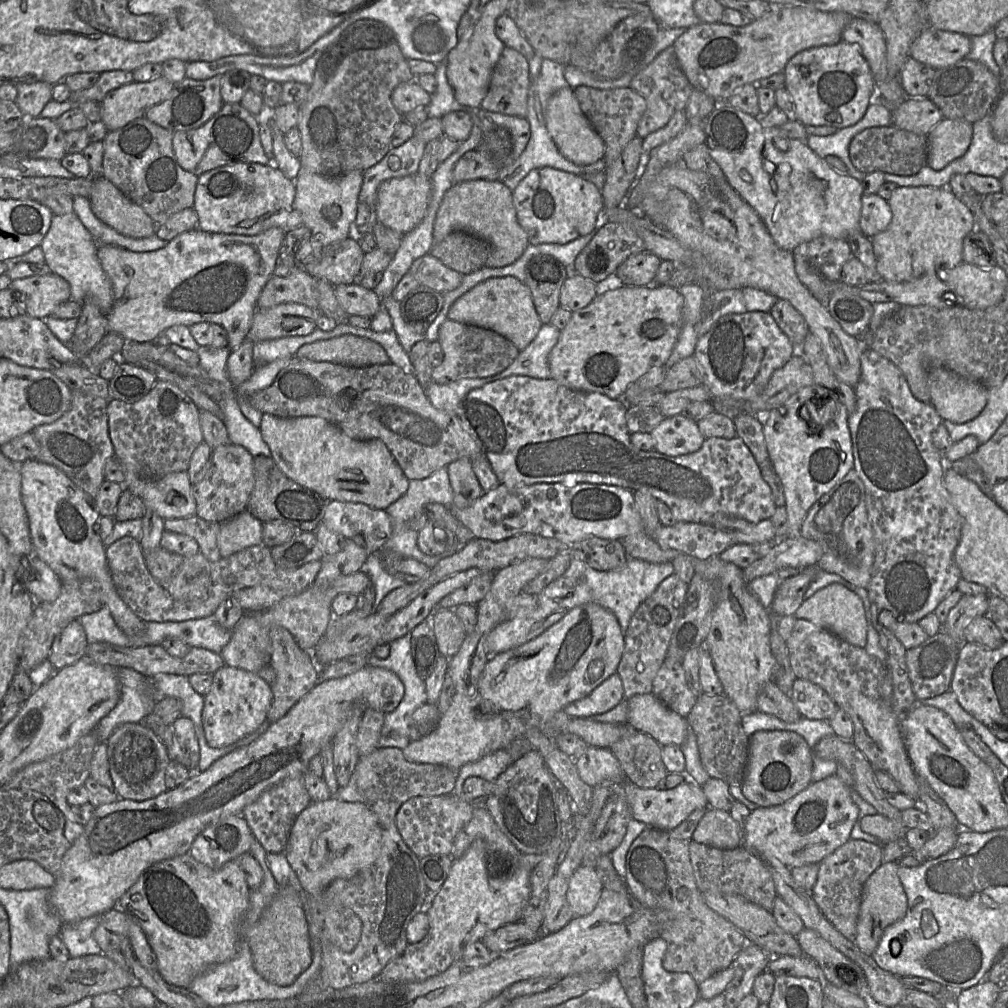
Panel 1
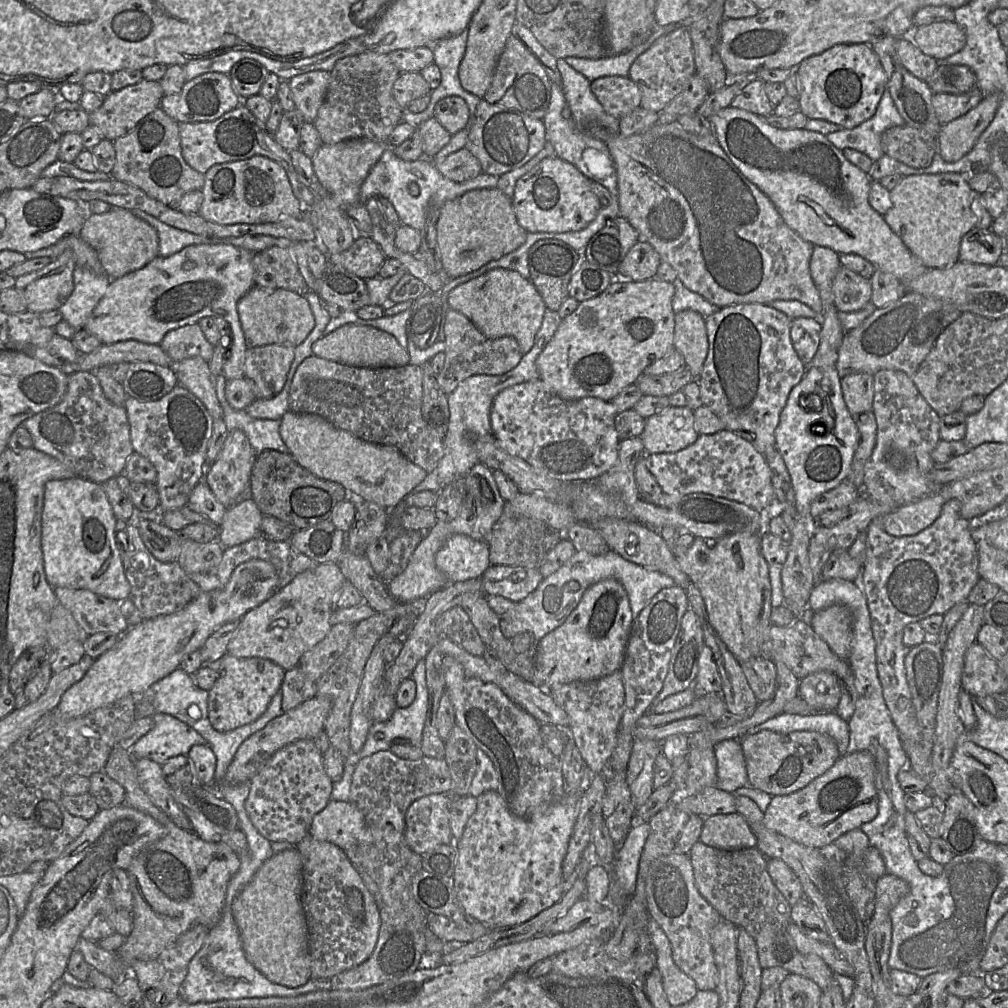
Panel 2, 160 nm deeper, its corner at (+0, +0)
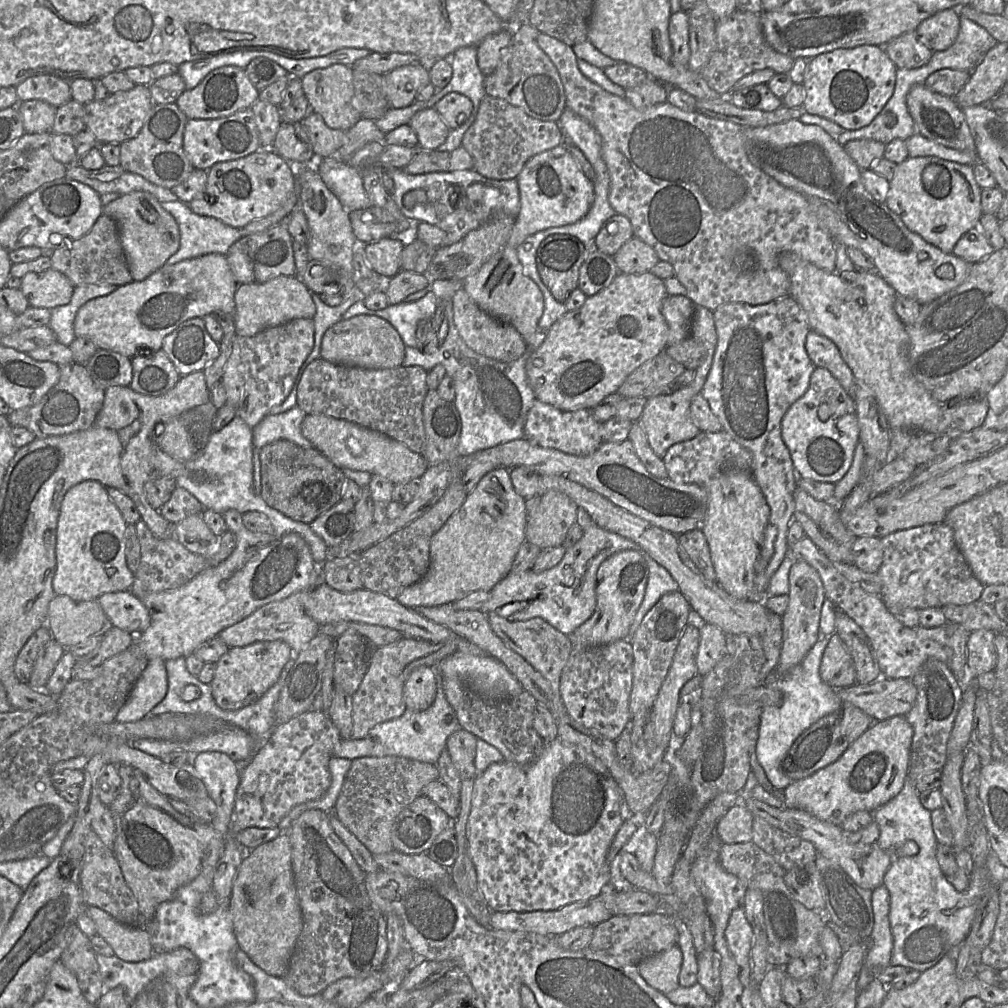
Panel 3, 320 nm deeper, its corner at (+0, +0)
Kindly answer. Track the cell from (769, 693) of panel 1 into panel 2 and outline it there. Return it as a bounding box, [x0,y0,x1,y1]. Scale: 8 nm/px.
[740,656,777,703]

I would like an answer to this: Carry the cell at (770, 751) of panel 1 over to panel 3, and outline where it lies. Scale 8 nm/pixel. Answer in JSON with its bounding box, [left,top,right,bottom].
[781,703,881,781]

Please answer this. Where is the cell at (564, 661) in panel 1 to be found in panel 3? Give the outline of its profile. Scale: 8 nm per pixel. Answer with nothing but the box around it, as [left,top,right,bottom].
[569,550,649,650]

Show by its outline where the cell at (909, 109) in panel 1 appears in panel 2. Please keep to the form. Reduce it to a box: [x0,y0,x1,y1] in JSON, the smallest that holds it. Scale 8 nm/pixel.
[932,88,983,125]

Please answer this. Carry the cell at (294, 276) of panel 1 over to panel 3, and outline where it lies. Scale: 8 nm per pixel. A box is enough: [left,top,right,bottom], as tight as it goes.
[225,224,296,284]

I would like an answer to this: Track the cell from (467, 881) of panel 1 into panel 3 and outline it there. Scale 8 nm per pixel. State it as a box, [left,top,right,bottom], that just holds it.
[466,737,627,912]

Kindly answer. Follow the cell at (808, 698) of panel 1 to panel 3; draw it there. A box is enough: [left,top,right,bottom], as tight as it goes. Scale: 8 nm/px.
[819,633,856,690]

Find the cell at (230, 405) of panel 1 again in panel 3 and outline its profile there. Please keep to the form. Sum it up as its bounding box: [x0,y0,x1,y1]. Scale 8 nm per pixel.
[253,406,313,450]

